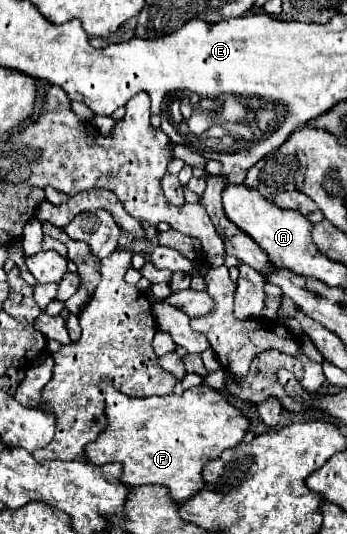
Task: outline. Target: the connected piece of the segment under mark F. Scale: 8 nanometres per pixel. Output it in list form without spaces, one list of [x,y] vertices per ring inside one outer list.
[[[196,386],[178,394],[168,396],[152,396],[152,398],[128,398],[118,390],[106,392],[106,428],[100,436],[84,448],[84,460],[90,464],[106,464],[120,462],[122,476],[120,482],[126,486],[144,486],[158,484],[166,486],[172,500],[188,500],[202,488],[202,468],[206,462],[216,460],[226,448],[236,446],[242,436],[248,432],[248,420],[242,416],[238,408],[234,408],[222,392],[216,392],[208,386]]]

